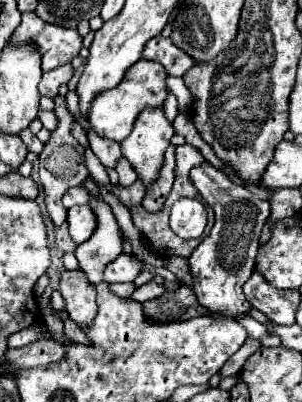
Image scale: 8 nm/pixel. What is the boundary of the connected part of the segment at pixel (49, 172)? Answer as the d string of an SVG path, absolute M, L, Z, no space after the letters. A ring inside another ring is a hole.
M57 97L55 99L55 115L59 117L59 127L55 133L51 133L49 141L45 143L41 155L39 155L39 175L41 175L41 185L45 191L45 203L47 203L47 213L53 219L53 223L59 227L65 223L67 219L67 209L61 203L61 197L65 195L65 191L69 187L81 185L85 179L89 179L89 171L85 167L85 147L81 147L77 143L77 139L73 139L71 135L71 123L75 121L73 115L67 111L65 107L65 99Z

